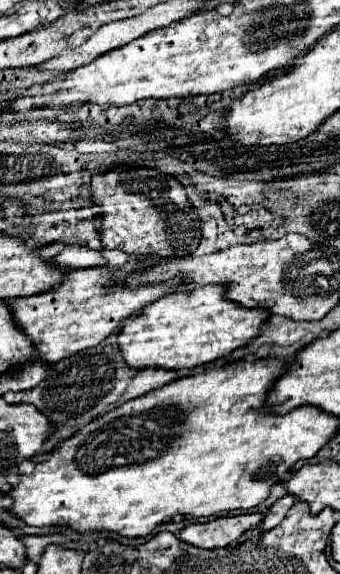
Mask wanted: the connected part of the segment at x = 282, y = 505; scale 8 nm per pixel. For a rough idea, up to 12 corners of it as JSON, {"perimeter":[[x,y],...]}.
{"perimeter":[[284,495],[268,511],[260,529],[280,525],[298,497]]}

